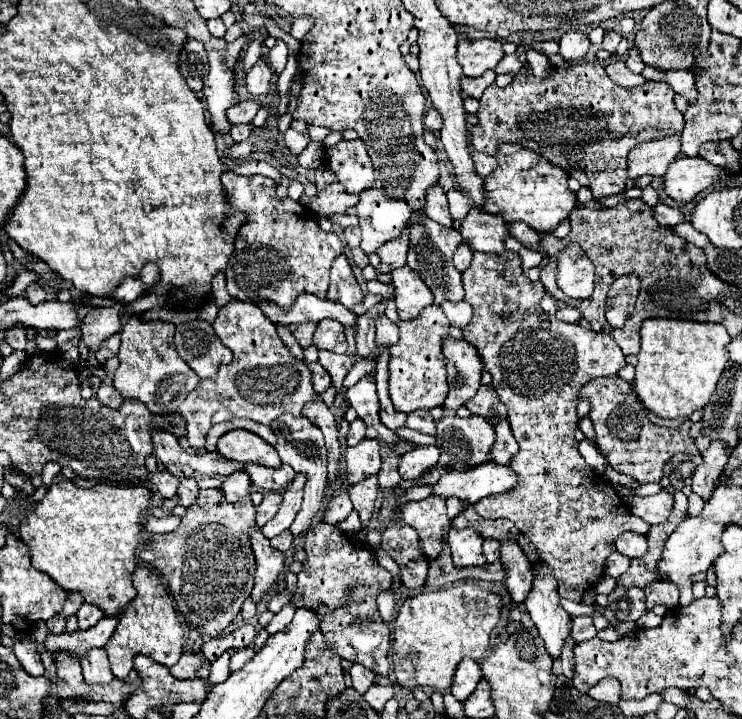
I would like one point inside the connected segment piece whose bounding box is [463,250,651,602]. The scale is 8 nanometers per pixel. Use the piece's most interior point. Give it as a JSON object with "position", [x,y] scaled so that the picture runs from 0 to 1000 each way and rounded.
{"position":[725,505]}

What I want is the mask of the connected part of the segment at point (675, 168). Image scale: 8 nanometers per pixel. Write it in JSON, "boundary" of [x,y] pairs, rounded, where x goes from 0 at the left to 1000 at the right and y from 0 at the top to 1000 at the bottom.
{"boundary":[[[918,217],[907,223],[894,245],[896,270],[912,281],[934,281],[942,267],[961,259],[977,245],[977,234],[961,231],[947,220]]]}

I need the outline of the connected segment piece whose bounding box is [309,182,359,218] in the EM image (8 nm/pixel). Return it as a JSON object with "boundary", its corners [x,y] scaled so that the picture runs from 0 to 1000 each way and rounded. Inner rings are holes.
{"boundary":[[[451,253],[446,259],[441,259],[435,267],[427,267],[427,275],[416,281],[416,289],[433,300],[441,303],[446,298],[465,298],[465,292],[470,287],[478,287],[484,281],[484,273],[478,270],[468,270],[462,256]]]}

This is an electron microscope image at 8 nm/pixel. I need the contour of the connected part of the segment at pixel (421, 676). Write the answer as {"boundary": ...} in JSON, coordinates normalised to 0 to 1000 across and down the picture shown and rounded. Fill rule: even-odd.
{"boundary":[[[635,807],[546,834],[530,876],[530,932],[535,949],[543,957],[578,954],[584,960],[605,960],[613,929],[624,915],[651,918],[659,901],[659,882],[670,871],[675,848],[675,832],[651,823]]]}

